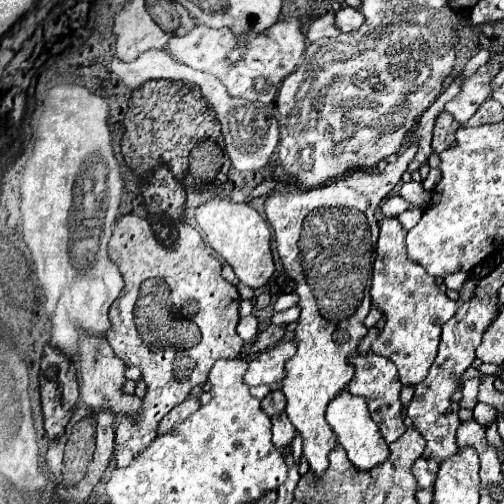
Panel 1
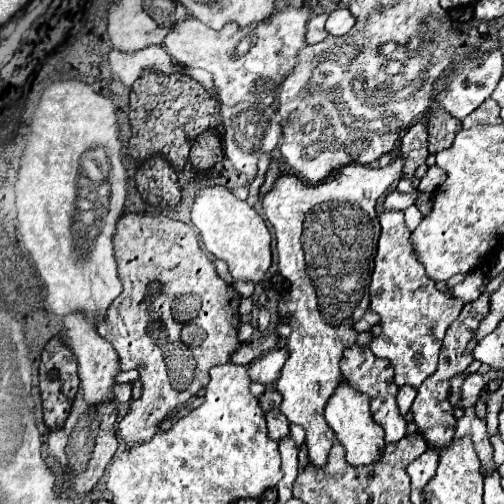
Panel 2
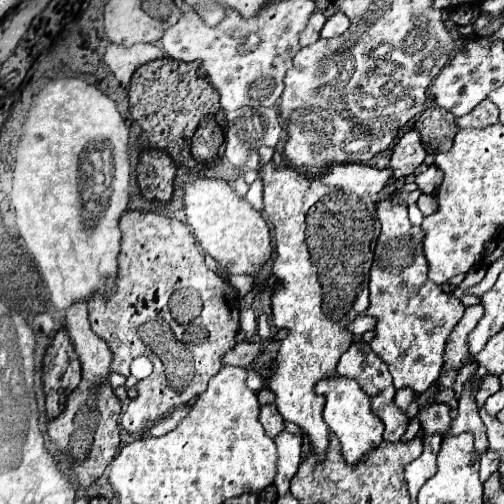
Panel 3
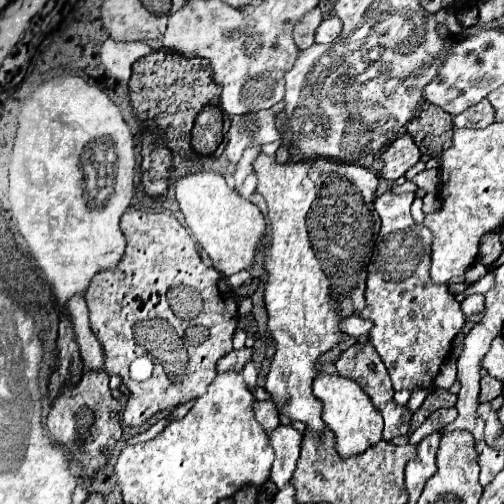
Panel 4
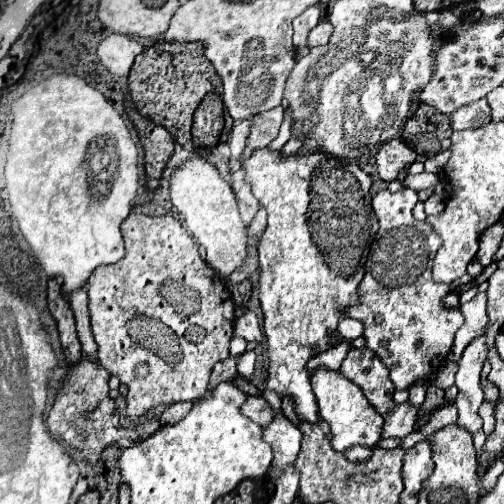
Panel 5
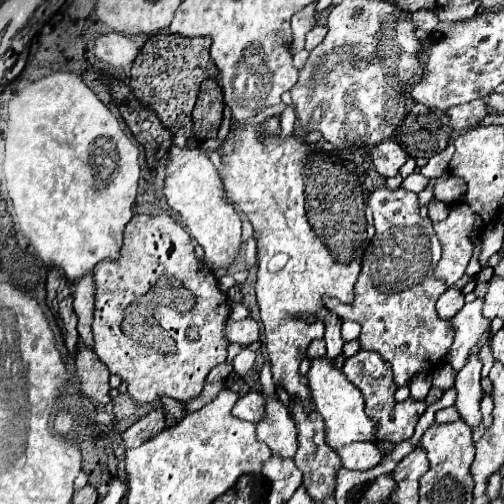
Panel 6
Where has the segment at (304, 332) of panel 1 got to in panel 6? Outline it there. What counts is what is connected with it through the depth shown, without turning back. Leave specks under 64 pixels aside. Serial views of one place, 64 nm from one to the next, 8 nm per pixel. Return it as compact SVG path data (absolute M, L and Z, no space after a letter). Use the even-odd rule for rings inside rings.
M272 116L268 120L264 120L262 124L254 124L254 122L248 122L244 126L238 126L238 124L232 124L230 126L230 136L224 140L222 144L222 170L220 170L220 178L222 178L222 186L224 186L224 196L230 204L238 206L244 214L244 218L252 224L254 228L254 238L256 238L256 244L258 244L258 282L256 282L256 296L258 296L258 308L260 308L260 316L262 316L262 324L264 324L264 334L266 334L266 348L268 348L268 354L270 354L270 364L272 364L272 374L274 374L274 382L280 382L284 386L284 390L290 394L290 396L296 396L304 402L304 406L312 406L312 398L310 398L310 388L302 382L302 376L298 374L298 366L302 362L302 354L306 352L308 344L316 338L322 338L324 336L324 320L322 320L322 314L326 314L326 308L322 306L322 296L328 294L328 296L334 296L338 298L340 302L352 302L354 300L354 284L360 276L360 268L362 268L362 256L364 256L364 250L366 246L370 244L372 236L374 236L374 224L372 224L372 212L368 208L368 190L364 186L364 178L362 174L356 172L356 166L342 158L340 154L336 152L328 152L328 150L312 150L310 144L304 142L302 136L288 136L288 138L280 138L280 118L278 116ZM308 314L314 314L318 316L316 322L312 324L306 324L300 320L300 316L308 316Z

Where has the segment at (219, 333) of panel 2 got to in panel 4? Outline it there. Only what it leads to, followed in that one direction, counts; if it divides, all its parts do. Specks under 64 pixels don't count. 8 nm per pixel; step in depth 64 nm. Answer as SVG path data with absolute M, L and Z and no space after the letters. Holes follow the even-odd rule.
M130 208L122 216L120 226L126 238L126 252L122 260L116 268L98 272L84 296L90 310L92 332L104 350L104 370L108 374L118 374L130 390L122 422L126 426L142 426L156 412L196 400L206 392L210 382L216 378L216 362L232 350L232 336L238 324L238 300L226 278L202 262L188 228L180 224L176 216L146 214ZM174 310L190 310L190 320L178 318ZM138 356L148 356L154 362L150 380L134 382L128 376L128 368Z

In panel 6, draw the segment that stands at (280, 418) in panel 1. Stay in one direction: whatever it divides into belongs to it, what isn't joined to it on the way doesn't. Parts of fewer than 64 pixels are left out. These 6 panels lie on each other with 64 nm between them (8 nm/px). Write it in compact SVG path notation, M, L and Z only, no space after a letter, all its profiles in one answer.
M250 390L248 394L238 398L238 402L232 408L232 416L240 418L240 420L256 422L256 420L260 420L260 416L264 416L264 400L260 400L258 392Z

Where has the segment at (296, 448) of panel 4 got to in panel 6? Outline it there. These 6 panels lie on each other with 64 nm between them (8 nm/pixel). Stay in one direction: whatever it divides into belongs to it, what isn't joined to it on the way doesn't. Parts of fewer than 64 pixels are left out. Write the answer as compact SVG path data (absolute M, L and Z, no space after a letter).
M264 396L266 414L256 424L256 438L272 452L282 454L284 458L294 458L296 454L296 424L290 418L288 408L276 396Z

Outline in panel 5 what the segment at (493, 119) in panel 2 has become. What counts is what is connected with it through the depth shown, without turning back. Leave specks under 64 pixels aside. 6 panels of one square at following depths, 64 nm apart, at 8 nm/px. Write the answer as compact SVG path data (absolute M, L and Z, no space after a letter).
M478 100L474 104L462 106L450 114L450 124L452 130L466 130L466 128L480 128L488 124L490 118L490 108L486 100Z

